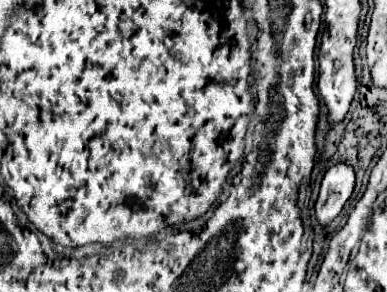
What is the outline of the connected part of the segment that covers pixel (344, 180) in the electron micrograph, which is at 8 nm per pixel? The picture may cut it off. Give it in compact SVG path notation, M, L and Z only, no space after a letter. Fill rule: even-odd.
M334 164L332 168L326 170L322 184L320 184L320 194L316 200L316 220L320 226L328 226L344 208L348 198L352 196L354 190L354 170L348 164Z

